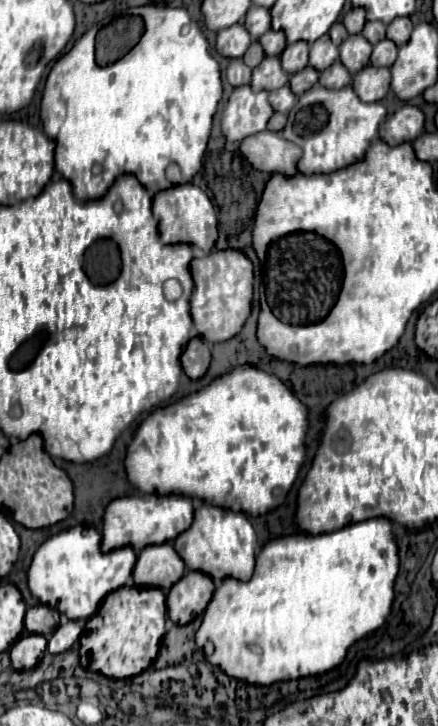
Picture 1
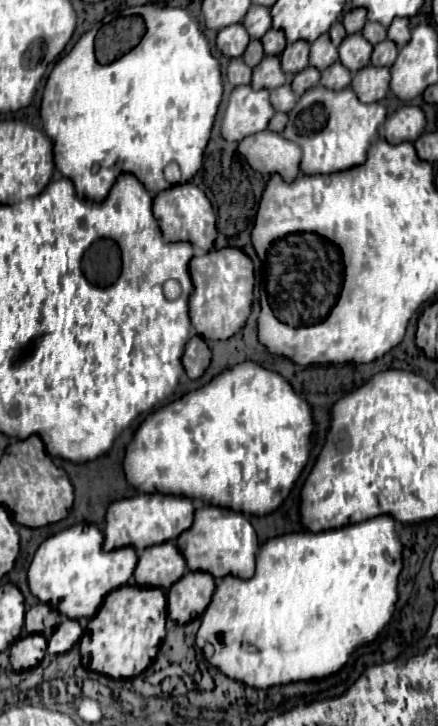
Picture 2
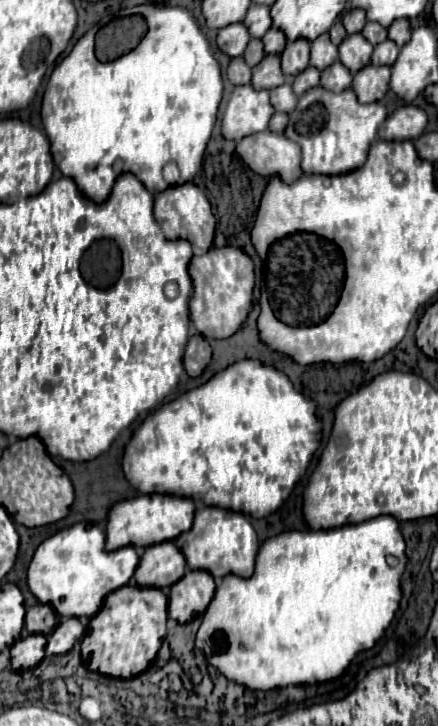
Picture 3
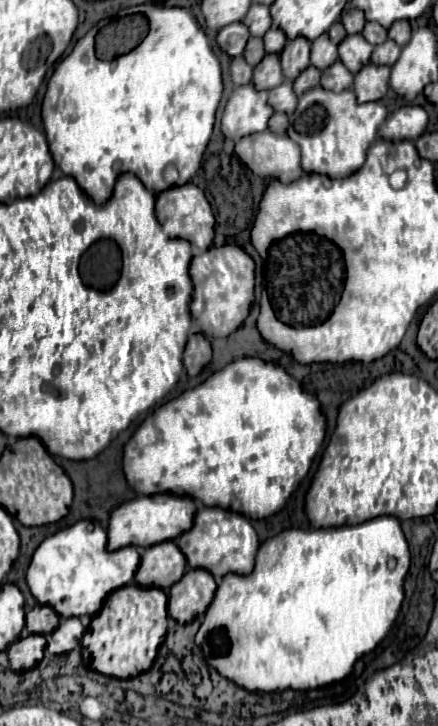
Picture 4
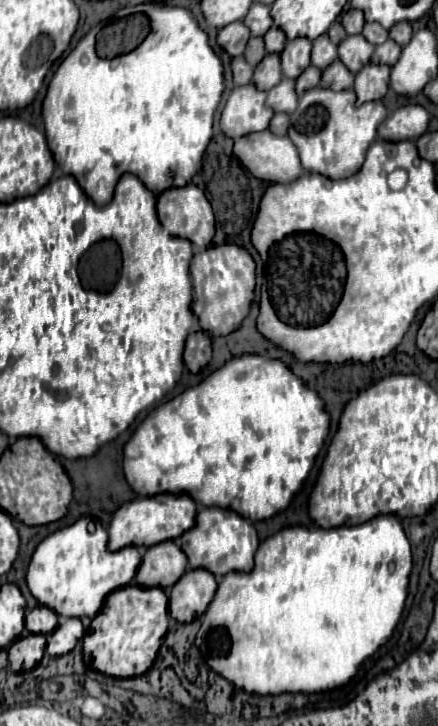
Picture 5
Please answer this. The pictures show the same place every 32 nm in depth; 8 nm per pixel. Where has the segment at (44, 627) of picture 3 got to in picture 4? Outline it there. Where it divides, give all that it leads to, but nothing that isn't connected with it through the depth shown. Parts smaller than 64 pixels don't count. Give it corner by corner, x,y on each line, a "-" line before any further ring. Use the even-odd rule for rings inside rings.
34,606
26,614
26,630
32,634
48,636
60,624
60,616
50,606

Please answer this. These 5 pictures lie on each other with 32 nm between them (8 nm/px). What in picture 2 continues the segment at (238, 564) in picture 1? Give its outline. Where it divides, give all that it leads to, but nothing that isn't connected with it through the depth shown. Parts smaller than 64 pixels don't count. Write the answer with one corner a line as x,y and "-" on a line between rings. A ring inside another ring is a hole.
202,506
194,514
194,524
190,530
176,538
176,548
184,556
188,570
202,570
214,578
236,576
248,580
254,574
256,556
256,532
244,514
232,512
218,506

